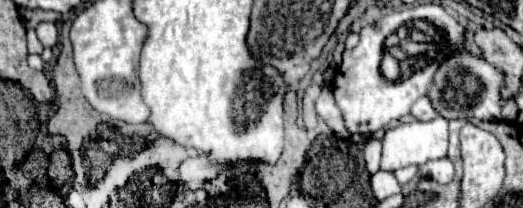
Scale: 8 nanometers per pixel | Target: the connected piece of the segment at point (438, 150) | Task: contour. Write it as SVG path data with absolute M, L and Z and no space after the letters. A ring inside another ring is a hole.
M435 117L431 121L411 121L405 125L399 125L395 129L385 131L383 135L383 157L381 157L381 169L395 171L399 167L407 165L423 165L431 159L441 159L447 155L447 119Z

